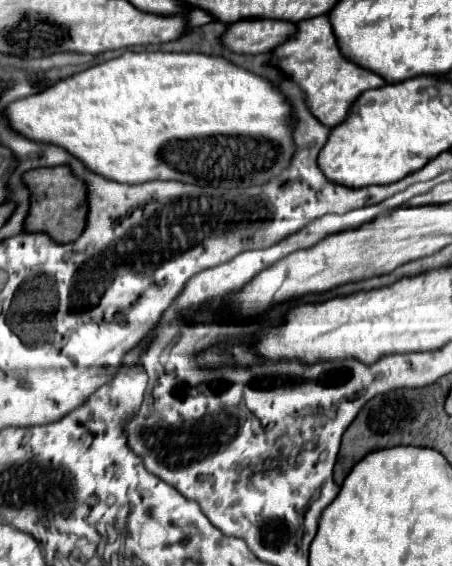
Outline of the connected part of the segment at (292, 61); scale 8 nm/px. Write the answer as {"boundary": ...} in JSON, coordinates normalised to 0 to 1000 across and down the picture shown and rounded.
{"boundary":[[[701,28],[688,35],[670,35],[662,39],[657,53],[662,57],[639,74],[608,85],[604,113],[613,113],[626,127],[635,127],[679,163],[679,184],[688,198],[715,219],[737,226],[768,208],[768,198],[785,173],[794,173],[816,155],[852,152],[852,141],[838,131],[790,117],[785,110],[768,106],[754,95],[728,28]]]}

